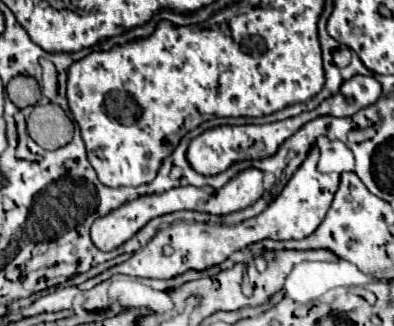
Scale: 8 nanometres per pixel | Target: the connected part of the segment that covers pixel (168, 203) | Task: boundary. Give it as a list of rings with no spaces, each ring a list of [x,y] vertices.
[[[246,169],[238,173],[232,181],[228,181],[220,191],[208,191],[208,189],[198,189],[198,187],[176,187],[170,191],[164,191],[160,195],[150,195],[150,197],[140,197],[132,203],[122,205],[116,211],[110,211],[106,217],[100,217],[92,225],[92,241],[100,251],[114,251],[128,239],[132,239],[148,221],[162,217],[166,213],[176,213],[176,211],[200,211],[200,213],[210,213],[210,215],[228,215],[240,209],[250,207],[264,195],[262,187],[262,173],[258,169]]]

